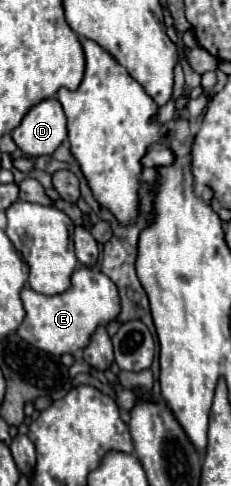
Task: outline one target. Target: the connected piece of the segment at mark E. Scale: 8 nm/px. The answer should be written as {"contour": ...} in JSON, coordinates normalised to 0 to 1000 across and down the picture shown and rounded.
{"contour":[[[329,551],[312,560],[303,593],[268,605],[190,609],[147,601],[139,593],[95,593],[87,601],[113,650],[69,679],[69,687],[139,708],[147,716],[173,716],[216,728],[320,728],[381,712],[381,700],[398,683],[424,671],[459,671],[476,658],[494,658],[519,642],[519,613],[502,609],[502,588],[468,568],[442,560],[390,556],[390,551]]]}

